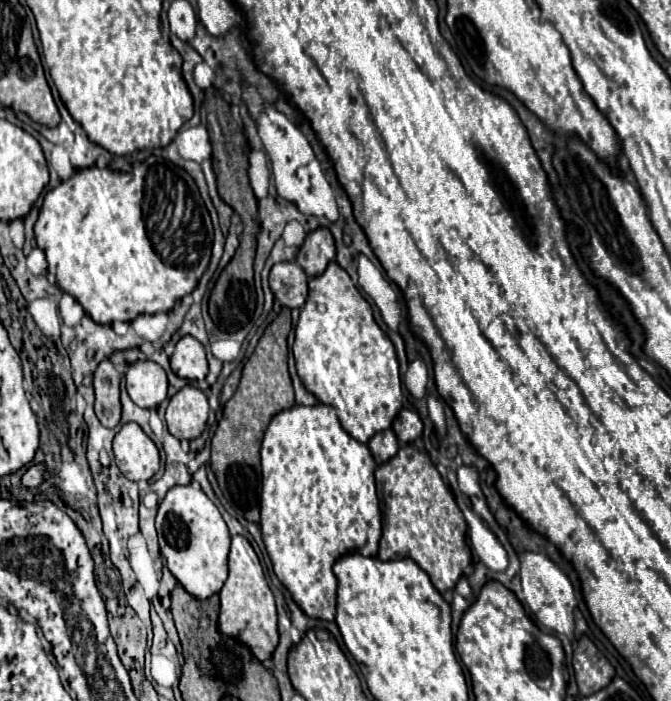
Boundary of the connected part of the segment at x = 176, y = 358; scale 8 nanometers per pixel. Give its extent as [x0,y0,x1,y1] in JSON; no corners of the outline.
[171,337,207,381]

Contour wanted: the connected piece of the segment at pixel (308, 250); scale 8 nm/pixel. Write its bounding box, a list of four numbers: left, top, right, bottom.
[297,229,335,279]

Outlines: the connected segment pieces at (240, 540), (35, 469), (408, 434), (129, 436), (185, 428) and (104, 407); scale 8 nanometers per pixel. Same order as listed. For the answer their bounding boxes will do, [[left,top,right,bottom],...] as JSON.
[[219,535,279,661],[21,463,45,487],[393,409,423,443],[113,423,159,481],[167,387,209,439],[95,361,121,429]]

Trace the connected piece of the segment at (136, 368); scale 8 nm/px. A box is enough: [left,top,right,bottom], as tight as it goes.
[127,361,167,409]

